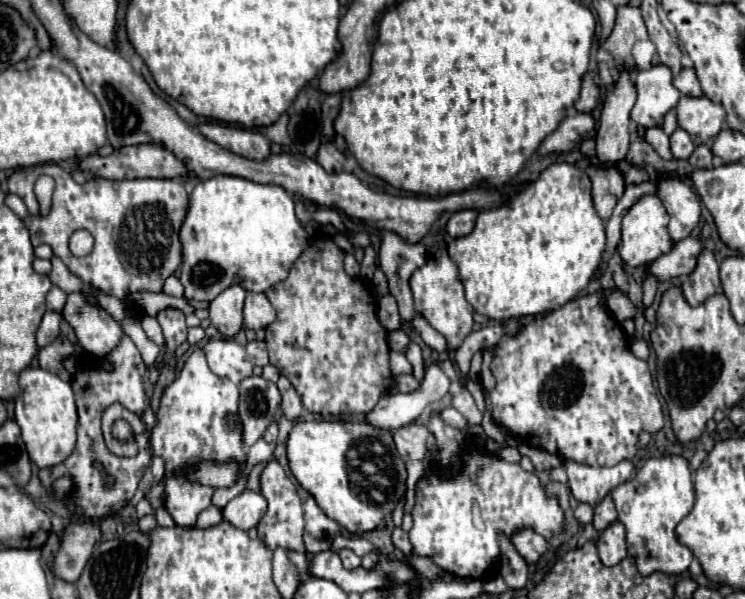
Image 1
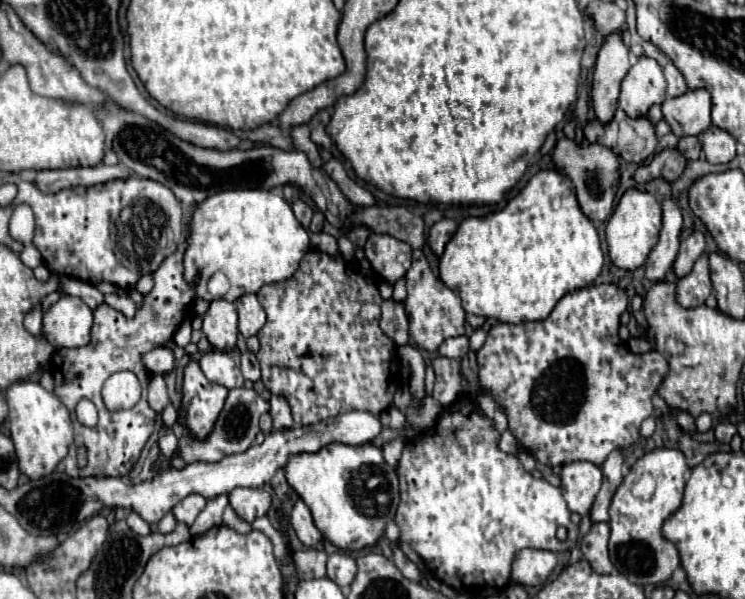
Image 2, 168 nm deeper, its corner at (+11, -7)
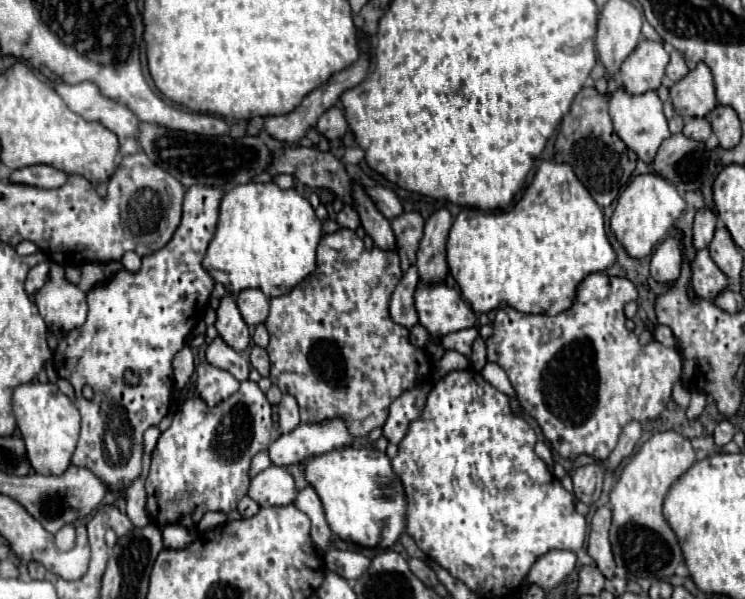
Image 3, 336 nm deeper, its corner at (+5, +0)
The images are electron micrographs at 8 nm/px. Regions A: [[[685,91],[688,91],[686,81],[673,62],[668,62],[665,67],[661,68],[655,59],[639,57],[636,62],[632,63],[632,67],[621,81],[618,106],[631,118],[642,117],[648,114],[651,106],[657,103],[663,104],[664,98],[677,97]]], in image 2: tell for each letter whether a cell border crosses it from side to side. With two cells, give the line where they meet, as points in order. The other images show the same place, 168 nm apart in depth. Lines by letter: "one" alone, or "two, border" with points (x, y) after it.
A: two, border (662, 68), (666, 82), (666, 97)

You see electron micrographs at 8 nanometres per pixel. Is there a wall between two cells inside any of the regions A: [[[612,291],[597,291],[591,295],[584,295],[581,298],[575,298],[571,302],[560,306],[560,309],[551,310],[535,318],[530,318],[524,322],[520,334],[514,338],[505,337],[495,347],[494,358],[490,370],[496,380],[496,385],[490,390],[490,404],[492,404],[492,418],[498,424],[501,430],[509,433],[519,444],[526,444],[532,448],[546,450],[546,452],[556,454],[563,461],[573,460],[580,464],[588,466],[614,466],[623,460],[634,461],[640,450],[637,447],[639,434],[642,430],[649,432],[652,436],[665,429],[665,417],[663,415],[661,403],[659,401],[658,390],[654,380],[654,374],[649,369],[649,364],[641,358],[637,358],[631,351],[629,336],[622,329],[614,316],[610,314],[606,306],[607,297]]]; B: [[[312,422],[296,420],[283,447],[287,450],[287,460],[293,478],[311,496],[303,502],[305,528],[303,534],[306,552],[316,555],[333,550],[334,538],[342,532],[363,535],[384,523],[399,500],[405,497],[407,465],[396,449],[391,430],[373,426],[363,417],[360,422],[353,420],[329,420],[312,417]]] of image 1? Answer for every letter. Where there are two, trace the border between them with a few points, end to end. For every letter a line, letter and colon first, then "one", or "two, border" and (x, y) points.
A: one
B: two, border (311, 494), (317, 505), (337, 523), (342, 531)

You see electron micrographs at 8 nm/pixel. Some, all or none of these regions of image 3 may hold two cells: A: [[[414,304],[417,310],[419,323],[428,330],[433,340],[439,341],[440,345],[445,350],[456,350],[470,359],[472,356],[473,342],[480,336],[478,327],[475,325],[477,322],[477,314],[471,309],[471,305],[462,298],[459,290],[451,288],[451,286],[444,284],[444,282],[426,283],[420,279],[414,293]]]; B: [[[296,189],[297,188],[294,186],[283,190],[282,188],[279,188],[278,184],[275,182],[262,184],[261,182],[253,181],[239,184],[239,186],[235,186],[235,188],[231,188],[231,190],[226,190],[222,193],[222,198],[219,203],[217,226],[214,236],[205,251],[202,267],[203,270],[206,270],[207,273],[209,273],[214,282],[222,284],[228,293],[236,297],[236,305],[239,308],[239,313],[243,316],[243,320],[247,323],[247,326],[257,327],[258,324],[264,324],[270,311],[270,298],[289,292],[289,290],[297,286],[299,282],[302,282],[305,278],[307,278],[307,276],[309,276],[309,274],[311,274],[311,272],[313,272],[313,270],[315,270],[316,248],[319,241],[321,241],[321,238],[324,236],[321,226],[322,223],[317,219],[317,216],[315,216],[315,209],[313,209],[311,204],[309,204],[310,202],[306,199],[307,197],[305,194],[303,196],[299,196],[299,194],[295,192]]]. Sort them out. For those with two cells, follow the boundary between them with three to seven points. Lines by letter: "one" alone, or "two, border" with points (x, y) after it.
A: two, border (476, 326), (445, 333), (437, 340)
B: two, border (234, 295), (242, 289), (258, 287), (269, 298)

